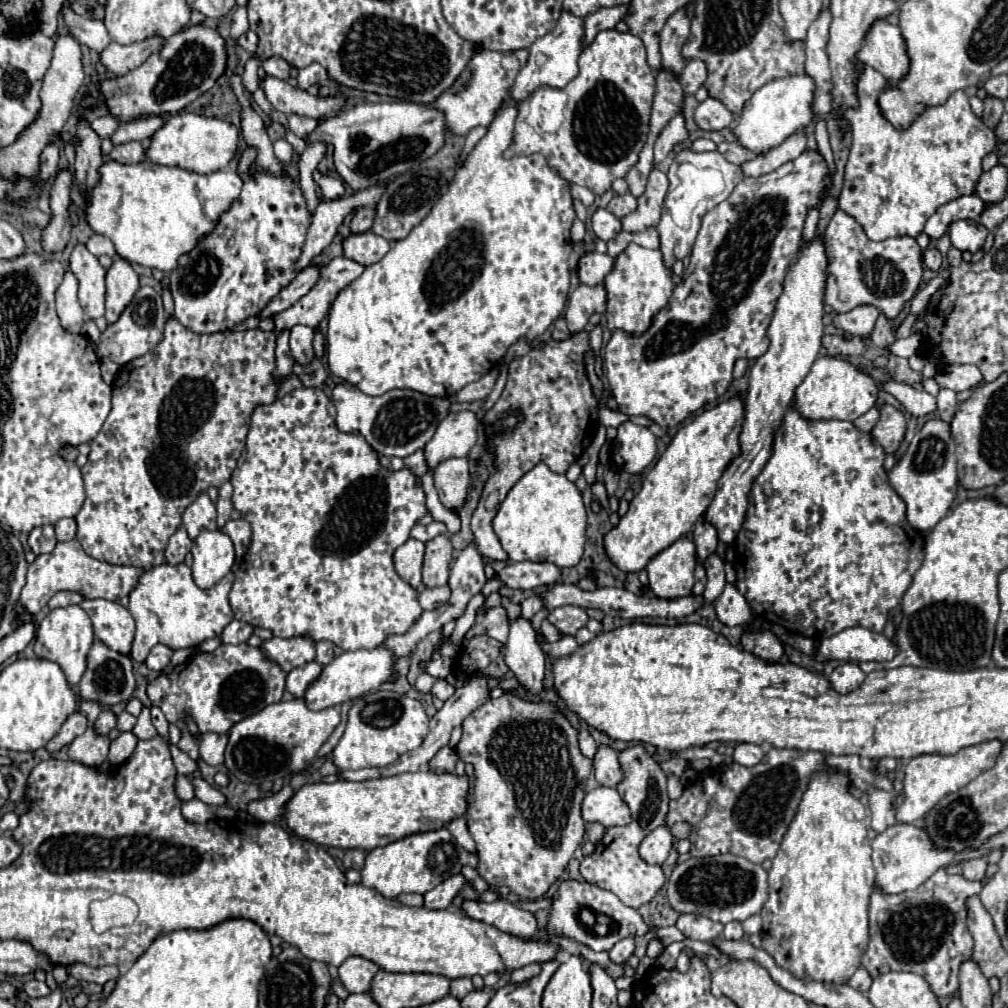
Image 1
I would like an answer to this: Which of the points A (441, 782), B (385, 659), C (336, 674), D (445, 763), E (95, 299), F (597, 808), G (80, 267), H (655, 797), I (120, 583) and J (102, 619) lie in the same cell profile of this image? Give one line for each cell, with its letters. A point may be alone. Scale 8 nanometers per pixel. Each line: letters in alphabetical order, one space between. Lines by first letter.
A
B C
D
E G
F
H
I
J

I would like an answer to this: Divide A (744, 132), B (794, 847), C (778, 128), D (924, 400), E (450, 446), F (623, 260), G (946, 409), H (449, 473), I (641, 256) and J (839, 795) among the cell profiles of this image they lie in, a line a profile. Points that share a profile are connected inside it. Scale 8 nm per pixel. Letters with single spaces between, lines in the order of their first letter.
A C
B J
D
E
F I
G
H

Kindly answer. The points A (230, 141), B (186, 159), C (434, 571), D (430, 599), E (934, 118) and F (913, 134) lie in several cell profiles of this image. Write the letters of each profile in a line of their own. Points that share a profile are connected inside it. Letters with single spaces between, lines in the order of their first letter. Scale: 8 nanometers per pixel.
A B
C
D
E F

